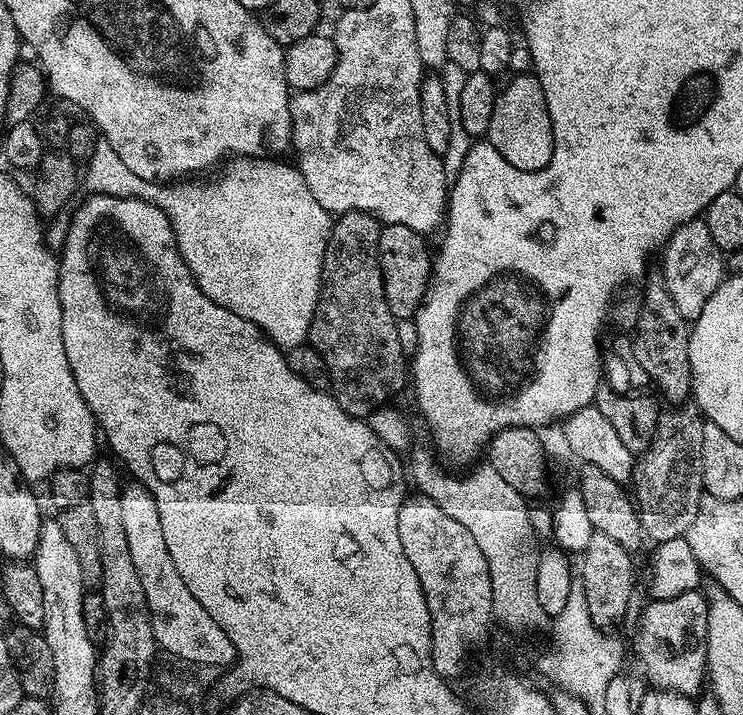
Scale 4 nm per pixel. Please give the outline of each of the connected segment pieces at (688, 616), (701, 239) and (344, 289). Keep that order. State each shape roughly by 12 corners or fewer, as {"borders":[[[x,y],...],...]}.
{"borders":[[[703,591],[653,599],[636,656],[653,689],[706,684]],[[702,218],[662,249],[662,279],[695,322],[726,279],[726,256]],[[368,212],[332,222],[307,343],[357,418],[406,380]]]}

